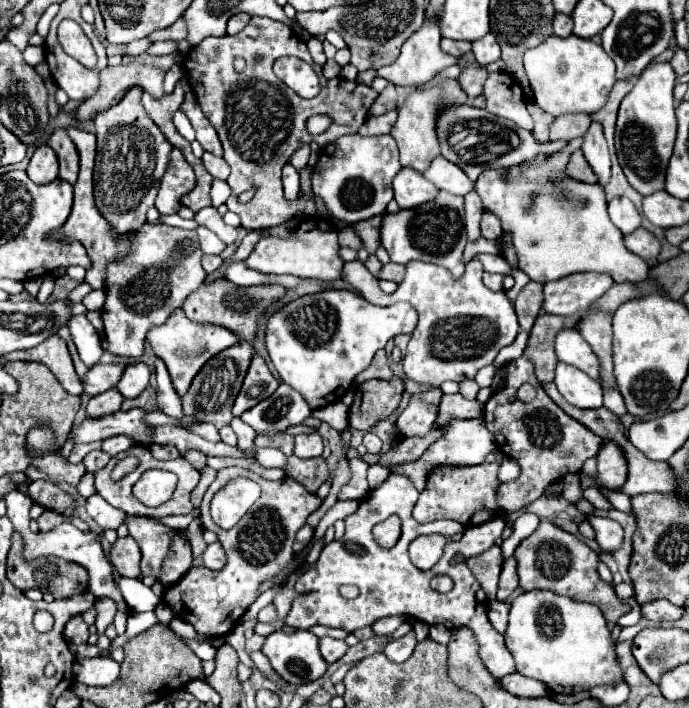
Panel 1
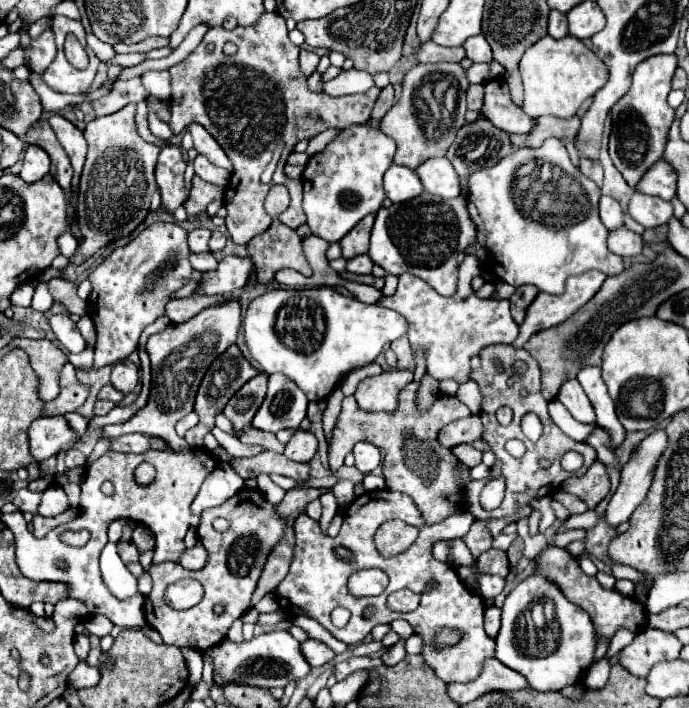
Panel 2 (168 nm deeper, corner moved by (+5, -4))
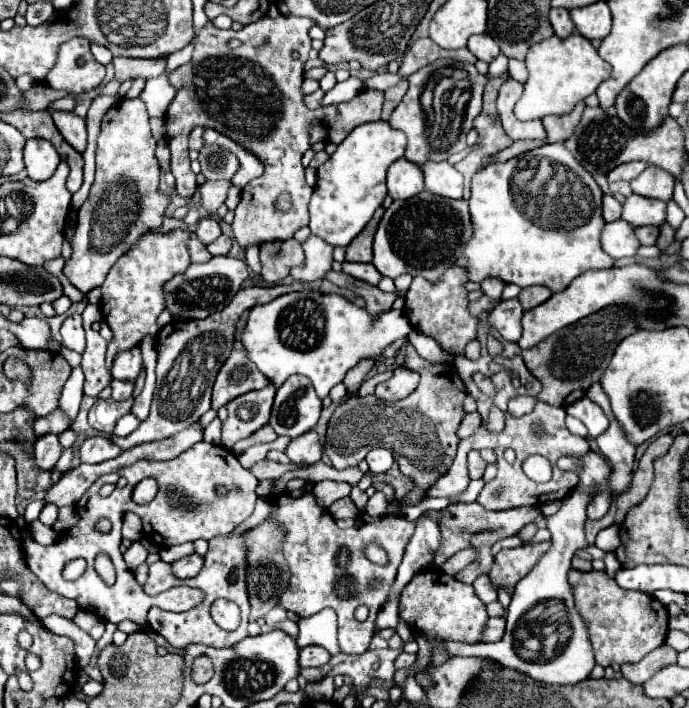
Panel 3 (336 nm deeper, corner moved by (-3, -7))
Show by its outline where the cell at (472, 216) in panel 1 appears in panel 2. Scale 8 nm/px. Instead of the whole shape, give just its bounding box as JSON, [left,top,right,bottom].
[376,254,518,384]

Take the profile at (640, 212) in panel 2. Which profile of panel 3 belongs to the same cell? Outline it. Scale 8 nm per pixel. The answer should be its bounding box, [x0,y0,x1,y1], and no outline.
[622,195,666,225]

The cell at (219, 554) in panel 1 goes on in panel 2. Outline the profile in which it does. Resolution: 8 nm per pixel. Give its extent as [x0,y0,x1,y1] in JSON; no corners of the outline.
[180,544,208,570]

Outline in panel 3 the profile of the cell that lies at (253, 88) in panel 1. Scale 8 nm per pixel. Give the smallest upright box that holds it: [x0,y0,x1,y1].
[166,15,384,249]

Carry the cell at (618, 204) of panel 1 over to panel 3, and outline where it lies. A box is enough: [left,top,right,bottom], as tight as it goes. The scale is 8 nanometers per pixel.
[602,195,622,221]

